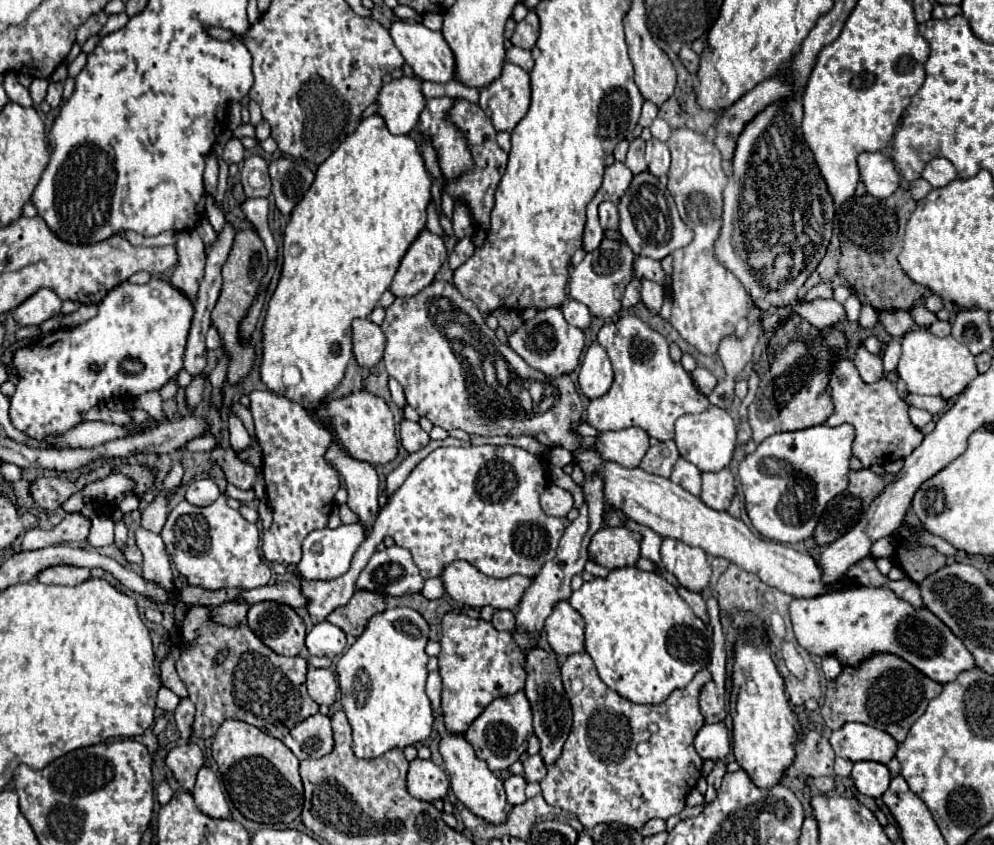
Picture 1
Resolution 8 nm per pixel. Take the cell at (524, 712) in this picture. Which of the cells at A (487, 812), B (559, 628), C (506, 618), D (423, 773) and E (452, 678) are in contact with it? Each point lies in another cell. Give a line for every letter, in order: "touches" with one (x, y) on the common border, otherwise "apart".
A: touches (478, 756)
B: apart
C: apart
D: apart
E: touches (489, 704)

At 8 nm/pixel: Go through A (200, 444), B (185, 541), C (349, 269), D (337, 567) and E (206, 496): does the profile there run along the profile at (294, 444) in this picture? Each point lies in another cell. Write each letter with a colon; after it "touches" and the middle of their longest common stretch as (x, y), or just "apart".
A: apart
B: touches (260, 551)
C: touches (289, 399)
D: touches (305, 538)
E: apart

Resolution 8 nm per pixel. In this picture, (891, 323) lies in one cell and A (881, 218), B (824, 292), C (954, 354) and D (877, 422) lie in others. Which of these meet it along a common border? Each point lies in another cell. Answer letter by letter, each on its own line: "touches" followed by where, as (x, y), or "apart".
A: touches (894, 310)
B: apart
C: touches (907, 331)
D: apart

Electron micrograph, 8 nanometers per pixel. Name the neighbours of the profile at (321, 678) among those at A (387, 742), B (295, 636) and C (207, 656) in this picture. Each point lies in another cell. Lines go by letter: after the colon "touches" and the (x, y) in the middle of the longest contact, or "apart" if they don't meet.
A: touches (337, 681)
B: apart
C: touches (307, 689)

